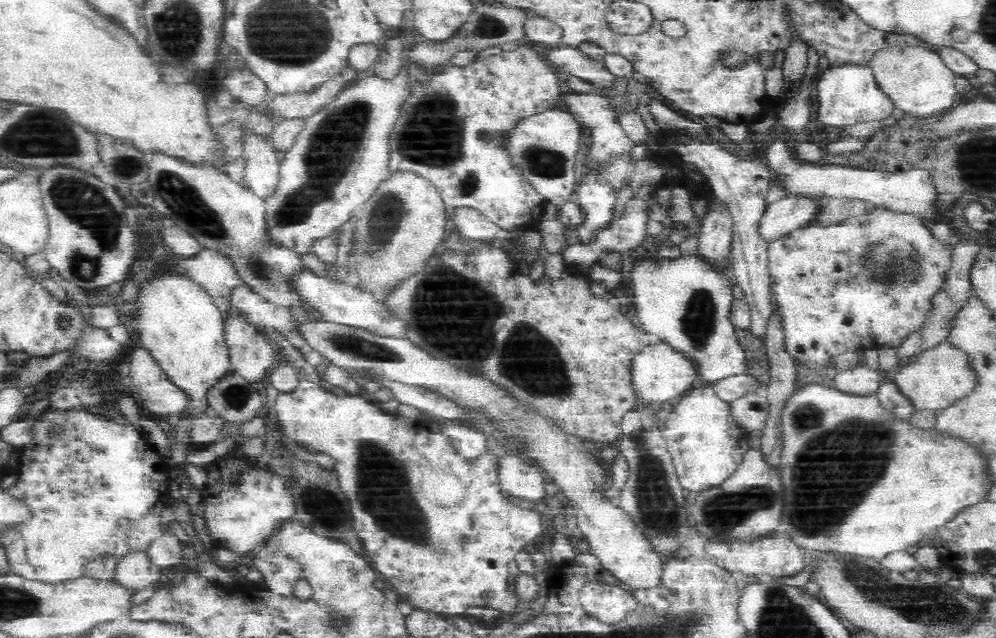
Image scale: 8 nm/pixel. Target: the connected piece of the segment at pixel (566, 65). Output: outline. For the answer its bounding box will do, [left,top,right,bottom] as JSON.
[548,46,616,92]

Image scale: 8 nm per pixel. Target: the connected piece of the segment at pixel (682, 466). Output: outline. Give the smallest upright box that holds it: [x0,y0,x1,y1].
[662,384,750,492]

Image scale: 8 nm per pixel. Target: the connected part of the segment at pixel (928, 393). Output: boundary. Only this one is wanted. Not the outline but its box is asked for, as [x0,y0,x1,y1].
[894,340,978,412]

